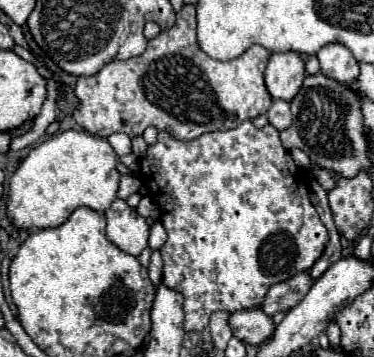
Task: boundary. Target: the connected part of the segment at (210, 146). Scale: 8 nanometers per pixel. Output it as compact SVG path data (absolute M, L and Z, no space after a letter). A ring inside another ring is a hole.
M250 120L242 122L238 128L232 130L224 130L224 132L210 132L210 134L202 134L202 138L194 138L190 142L180 142L174 140L172 136L168 136L166 132L158 134L158 142L154 146L148 146L146 158L140 160L140 170L138 170L138 178L140 182L146 186L148 184L148 192L152 196L152 200L158 204L158 208L162 210L162 224L168 232L168 240L166 244L160 248L162 260L164 260L164 270L162 270L162 284L170 290L176 290L184 296L184 330L192 330L192 332L202 332L208 326L210 314L216 310L226 310L226 312L236 312L236 310L248 310L248 308L260 308L264 302L264 296L268 292L268 288L272 284L284 282L288 278L292 278L298 272L310 270L314 266L314 262L322 256L324 246L328 244L328 232L324 228L324 224L320 222L312 202L310 202L310 190L308 190L308 180L304 178L302 170L296 168L290 152L282 146L280 142L280 132L274 126L264 126L264 128L254 128L254 124Z

